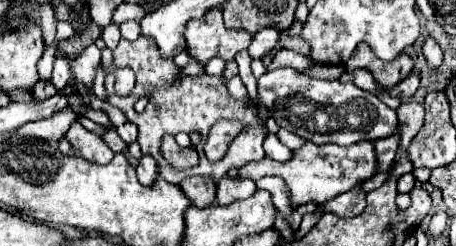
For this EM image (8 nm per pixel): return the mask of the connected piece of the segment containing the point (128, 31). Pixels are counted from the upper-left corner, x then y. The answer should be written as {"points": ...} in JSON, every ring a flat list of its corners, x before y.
{"points":[[135,20,119,24,119,30,121,30,121,38,125,38,125,40,137,40,139,38,139,22,135,22]]}

